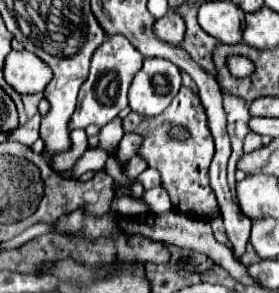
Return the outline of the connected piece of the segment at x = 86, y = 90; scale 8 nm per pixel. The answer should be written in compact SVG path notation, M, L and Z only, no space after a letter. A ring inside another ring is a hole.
M112 36L106 42L102 42L102 46L98 46L98 50L92 56L90 74L80 88L78 106L70 118L70 130L86 128L90 124L104 126L112 118L116 118L118 112L128 106L126 92L128 92L130 80L142 68L142 60L144 60L144 56L138 54L138 50L130 44L130 40L126 40L122 36Z

